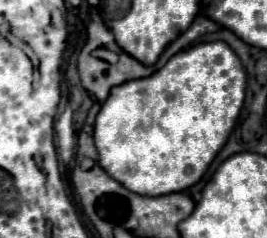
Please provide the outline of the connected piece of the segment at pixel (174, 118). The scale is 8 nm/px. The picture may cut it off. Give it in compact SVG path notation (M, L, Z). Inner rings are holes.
M226 42L196 44L178 52L152 76L112 88L94 122L98 164L108 176L140 196L164 196L190 188L204 176L235 128L244 103L245 88L245 70Z

